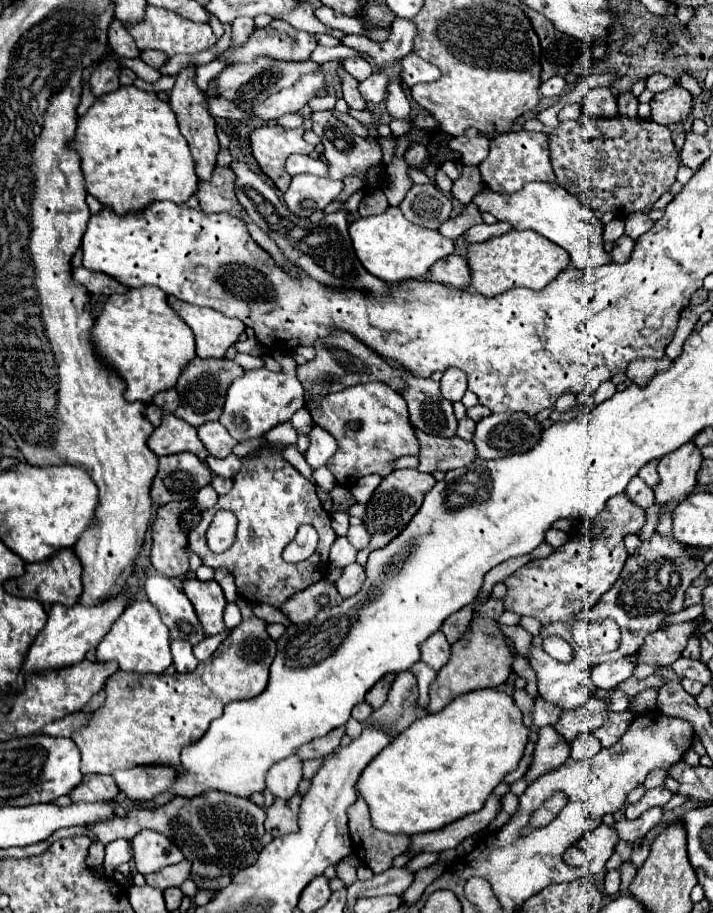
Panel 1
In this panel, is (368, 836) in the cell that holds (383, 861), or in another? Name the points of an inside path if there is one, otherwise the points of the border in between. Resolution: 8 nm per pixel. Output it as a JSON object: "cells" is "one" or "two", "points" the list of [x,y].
{"cells":"one","points":[[373,851]]}

